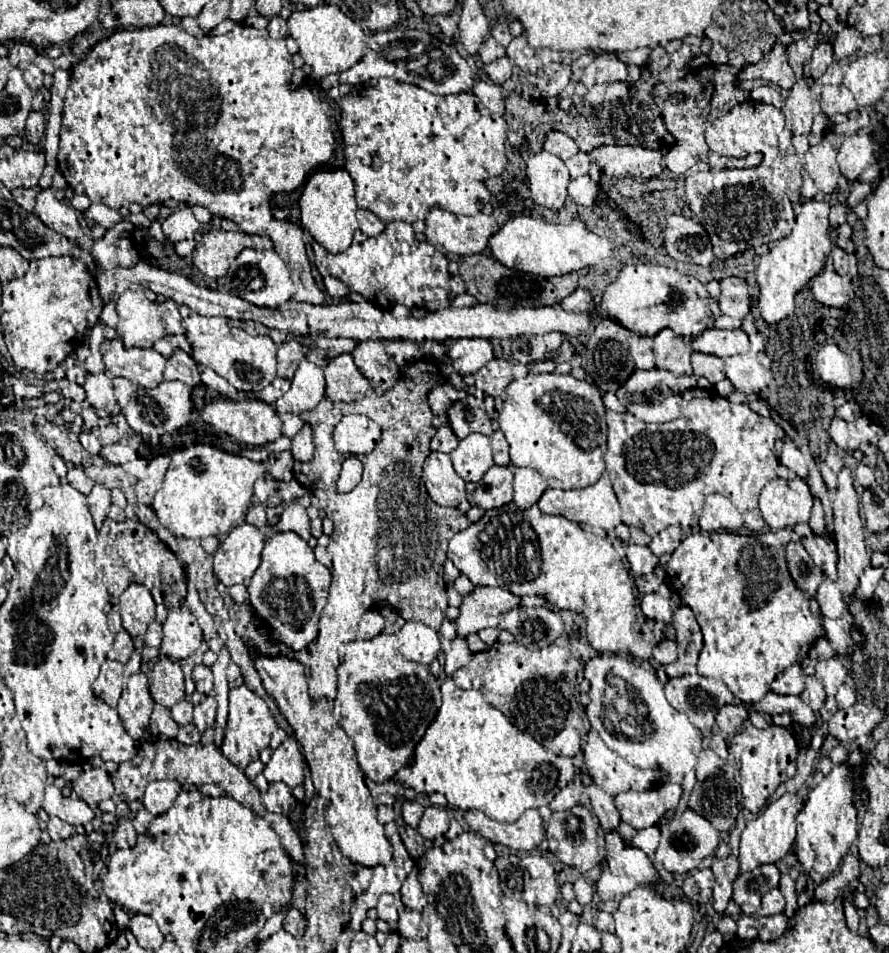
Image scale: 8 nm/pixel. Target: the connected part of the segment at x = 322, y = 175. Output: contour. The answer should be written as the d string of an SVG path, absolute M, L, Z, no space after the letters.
M320 170L304 186L299 199L300 224L324 250L338 254L352 244L352 236L358 230L356 204L354 204L354 180L346 170Z

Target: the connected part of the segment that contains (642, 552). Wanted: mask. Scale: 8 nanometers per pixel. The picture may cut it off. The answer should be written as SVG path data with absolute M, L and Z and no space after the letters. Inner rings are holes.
M630 544L630 546L628 546L626 562L628 562L630 570L632 570L636 576L650 574L650 572L658 566L658 560L656 560L656 556L650 552L648 546L636 546L636 544Z

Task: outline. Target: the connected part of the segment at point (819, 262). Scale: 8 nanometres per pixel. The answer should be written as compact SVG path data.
M806 200L796 212L792 232L774 242L774 246L760 256L756 264L756 310L764 322L776 324L786 318L794 310L796 294L824 268L830 254L828 210L830 206L820 200Z

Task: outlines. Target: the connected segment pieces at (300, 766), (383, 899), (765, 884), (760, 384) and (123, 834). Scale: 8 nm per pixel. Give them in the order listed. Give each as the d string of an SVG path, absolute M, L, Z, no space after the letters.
M288 738L282 746L270 756L270 762L264 766L264 776L268 782L284 782L288 788L300 786L304 778L304 756L296 738Z
M392 894L380 896L378 906L376 906L376 912L378 912L378 918L382 918L384 922L396 924L396 920L398 920L398 908L396 908L394 896L392 896Z
M762 864L750 872L740 872L732 882L732 900L746 914L754 914L760 906L760 898L778 886L780 872L774 864Z
M752 352L726 358L726 376L738 392L746 394L758 394L770 382L770 372Z
M122 820L114 832L114 844L118 848L130 848L130 846L134 846L134 840L136 840L136 832L132 828L132 822Z

